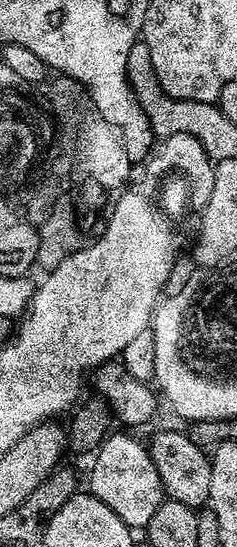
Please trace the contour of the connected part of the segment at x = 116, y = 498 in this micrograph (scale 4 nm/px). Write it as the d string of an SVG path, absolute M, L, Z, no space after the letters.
M114 431L96 450L92 460L94 466L90 469L89 492L112 507L112 511L116 511L116 515L120 515L120 519L124 519L131 530L145 530L146 524L152 515L156 515L164 500L160 475L156 471L156 463L152 463L149 448L126 433Z

